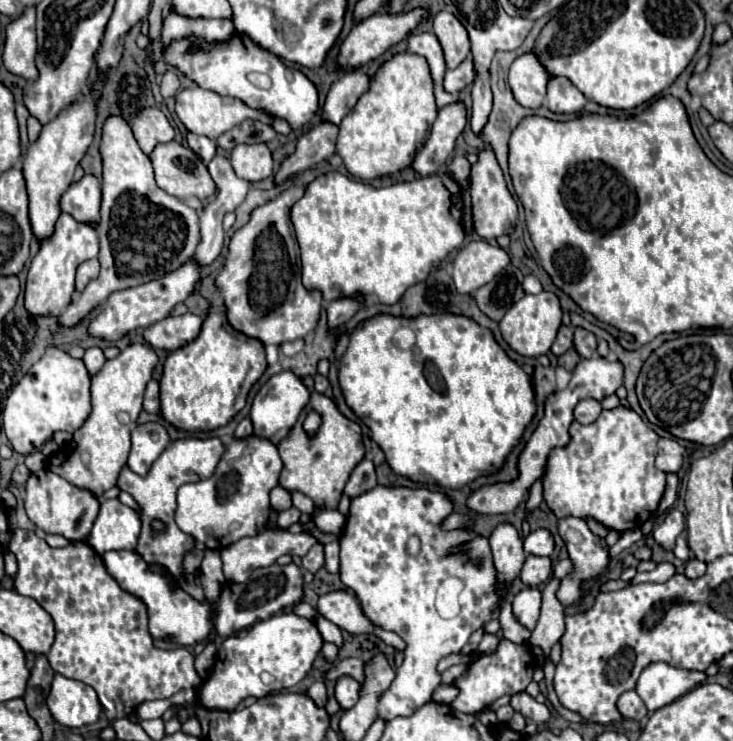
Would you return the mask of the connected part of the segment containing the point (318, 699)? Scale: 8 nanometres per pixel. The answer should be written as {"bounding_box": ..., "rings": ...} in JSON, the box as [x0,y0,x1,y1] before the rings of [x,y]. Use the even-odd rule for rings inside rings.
{"bounding_box":[307,680,327,706],"rings":[[[319,680],[319,682],[313,682],[311,688],[307,690],[307,696],[317,704],[317,706],[323,706],[327,702],[327,696],[325,696],[325,684]]]}

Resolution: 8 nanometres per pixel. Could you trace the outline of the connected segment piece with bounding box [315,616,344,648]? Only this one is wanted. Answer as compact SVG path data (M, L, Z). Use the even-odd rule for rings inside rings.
M318 616L315 620L315 624L325 642L333 642L339 648L344 644L342 630L338 626L323 616Z

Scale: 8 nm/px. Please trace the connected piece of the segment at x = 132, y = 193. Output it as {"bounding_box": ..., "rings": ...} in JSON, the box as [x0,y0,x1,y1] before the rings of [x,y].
{"bounding_box":[59,116,199,326],"rings":[[[111,116],[107,118],[103,126],[103,138],[101,138],[101,156],[103,156],[103,178],[101,178],[101,218],[97,224],[97,234],[101,240],[101,252],[99,252],[99,262],[101,262],[101,272],[99,276],[87,284],[87,288],[79,294],[73,296],[73,302],[69,308],[61,314],[59,322],[63,326],[73,326],[77,324],[83,316],[87,316],[95,306],[105,302],[109,294],[145,284],[149,280],[161,278],[179,266],[187,264],[195,248],[199,244],[199,212],[191,206],[187,206],[183,200],[167,194],[155,184],[153,176],[153,166],[147,154],[139,148],[131,128],[121,116]]]}

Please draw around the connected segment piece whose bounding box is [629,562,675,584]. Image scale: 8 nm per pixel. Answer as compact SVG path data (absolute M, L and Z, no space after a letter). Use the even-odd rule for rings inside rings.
M663 562L663 564L657 564L655 570L651 570L651 572L635 574L635 578L629 580L629 584L641 584L641 582L657 582L657 584L663 584L663 582L667 582L673 574L675 574L675 566L669 564L669 562Z

